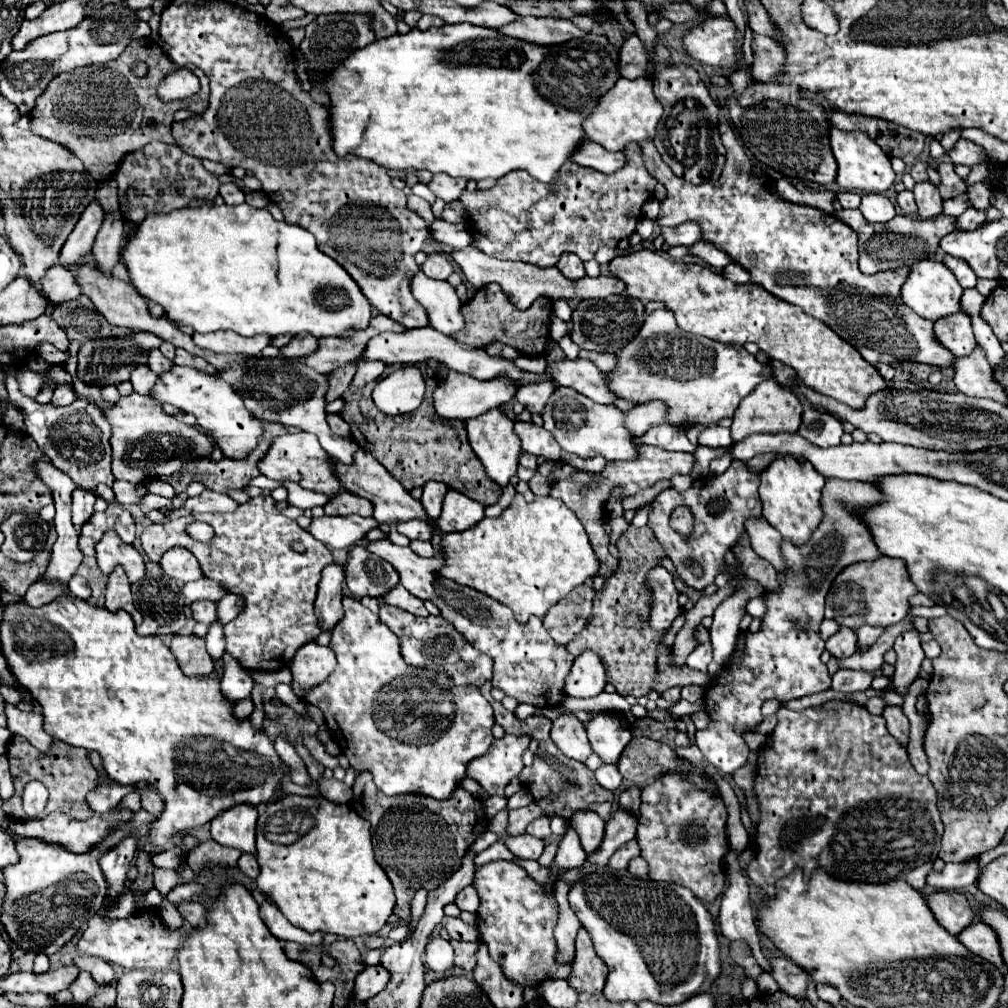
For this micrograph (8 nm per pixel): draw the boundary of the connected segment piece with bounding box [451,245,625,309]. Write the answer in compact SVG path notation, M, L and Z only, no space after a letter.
M467 245L463 247L461 251L453 251L451 253L453 259L457 261L457 265L463 269L463 275L465 279L475 287L485 287L489 283L497 283L501 285L501 289L505 293L511 295L513 303L519 307L519 309L527 309L537 297L549 297L553 301L557 299L607 299L612 295L621 295L625 291L625 283L621 279L615 279L613 275L605 277L605 275L599 275L599 277L583 277L583 279L577 279L577 281L571 281L571 279L565 279L557 267L535 267L531 263L523 263L523 261L501 261L501 259L493 259L491 255L485 255L481 249L473 247L473 245Z

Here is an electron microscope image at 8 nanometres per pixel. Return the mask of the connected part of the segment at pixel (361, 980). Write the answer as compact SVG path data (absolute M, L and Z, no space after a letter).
M367 965L357 977L355 977L355 987L353 987L353 997L359 1001L367 1001L379 991L385 989L389 983L389 971L381 965Z

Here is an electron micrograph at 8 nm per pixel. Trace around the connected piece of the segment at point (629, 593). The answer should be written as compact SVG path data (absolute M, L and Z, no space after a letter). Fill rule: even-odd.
M629 525L625 533L621 533L617 541L619 549L619 567L613 573L605 587L595 593L593 611L587 627L573 639L567 649L569 653L577 655L585 649L595 651L607 671L607 681L617 689L617 693L643 697L649 691L663 693L675 685L683 687L689 683L703 685L707 679L705 673L699 673L689 667L679 667L673 663L673 649L663 645L665 631L657 631L649 627L649 609L653 609L653 591L647 585L647 573L661 565L667 557L665 549L659 547L657 537L651 533L651 527L645 525L641 529ZM639 625L639 627L635 627Z

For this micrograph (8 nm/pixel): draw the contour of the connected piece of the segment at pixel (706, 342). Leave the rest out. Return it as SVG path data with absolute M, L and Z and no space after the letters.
M657 309L653 311L641 331L635 335L635 339L623 347L619 353L619 363L613 373L607 373L609 389L621 395L627 401L637 401L637 403L647 403L651 399L663 399L669 405L669 417L667 423L671 425L713 425L723 419L717 415L725 415L725 419L731 419L735 409L739 407L739 401L749 395L761 381L765 379L775 379L771 365L759 363L753 355L749 355L741 345L737 343L717 343L699 335L685 333L677 327L675 317L669 309Z

